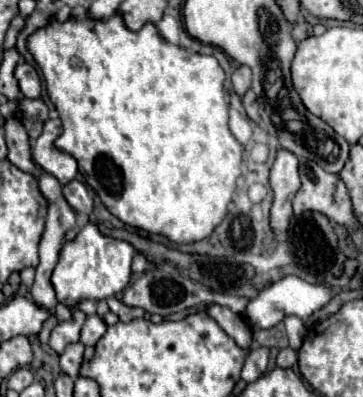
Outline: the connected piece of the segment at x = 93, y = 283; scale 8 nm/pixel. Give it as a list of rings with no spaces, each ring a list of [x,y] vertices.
[[[86,223],[74,241],[64,243],[56,269],[52,273],[52,285],[56,289],[58,301],[68,307],[74,307],[80,299],[98,301],[124,291],[124,287],[130,283],[130,265],[134,255],[136,249],[128,241],[108,237],[100,231],[96,223]]]

